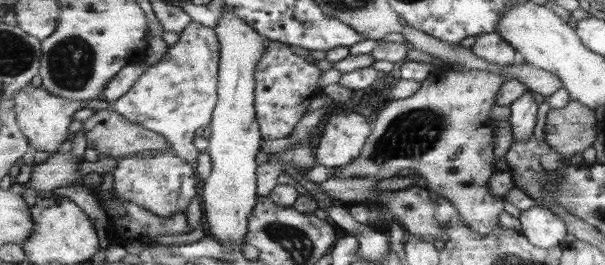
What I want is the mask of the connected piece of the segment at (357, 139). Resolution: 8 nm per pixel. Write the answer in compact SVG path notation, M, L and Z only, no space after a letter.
M333 112L315 149L318 164L343 167L361 156L373 124L359 112Z

